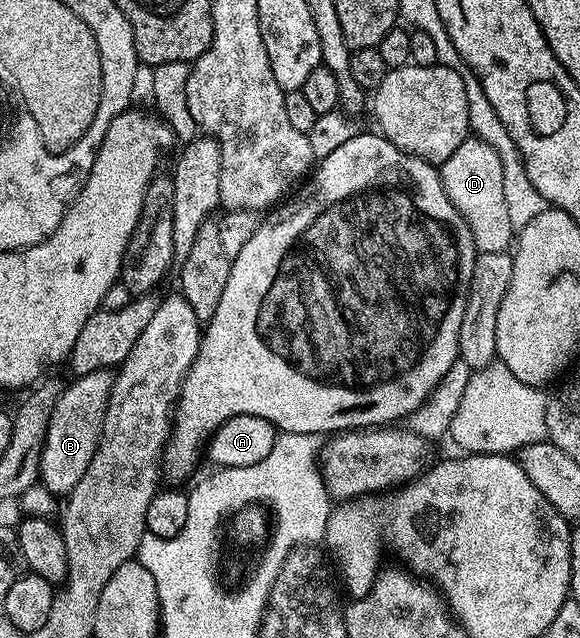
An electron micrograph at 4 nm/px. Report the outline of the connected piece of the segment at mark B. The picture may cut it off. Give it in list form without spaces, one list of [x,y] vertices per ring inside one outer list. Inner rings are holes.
[[[111,370],[77,375],[71,380],[73,383],[69,387],[67,384],[60,392],[58,401],[54,405],[54,413],[50,413],[50,425],[46,429],[46,441],[40,454],[39,477],[39,482],[45,490],[51,491],[56,497],[71,495],[74,485],[78,485],[78,481],[82,481],[82,473],[86,473],[86,469],[90,469],[90,461],[94,461],[94,453],[98,449],[100,434],[104,428],[106,405],[110,401],[113,378]]]

